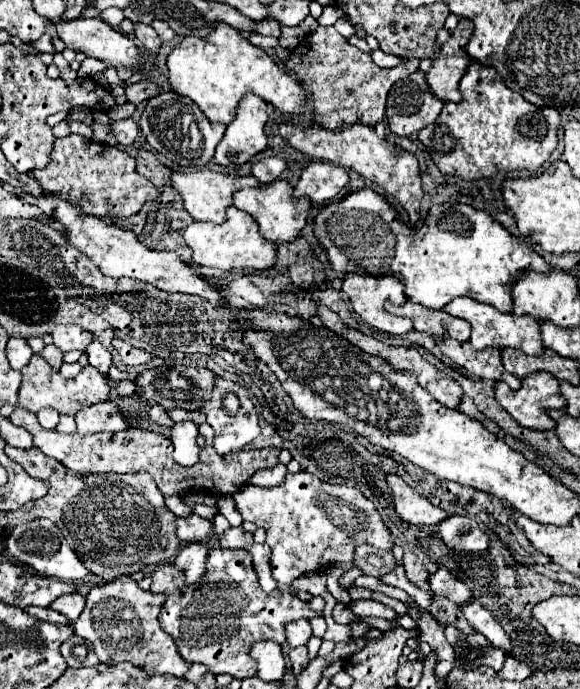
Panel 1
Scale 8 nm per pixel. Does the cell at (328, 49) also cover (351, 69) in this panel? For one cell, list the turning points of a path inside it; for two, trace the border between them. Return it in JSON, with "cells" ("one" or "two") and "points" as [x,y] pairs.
{"cells":"one","points":[[351,65]]}

